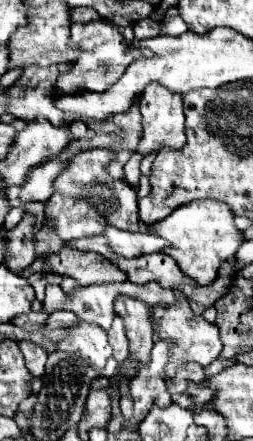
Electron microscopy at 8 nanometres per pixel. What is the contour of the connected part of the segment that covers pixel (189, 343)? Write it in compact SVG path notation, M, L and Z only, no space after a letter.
M177 292L177 304L167 306L159 338L175 340L185 354L183 358L193 360L203 368L207 368L211 360L217 360L223 350L217 324L193 314L189 302L181 292Z

